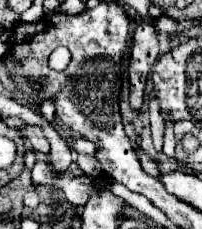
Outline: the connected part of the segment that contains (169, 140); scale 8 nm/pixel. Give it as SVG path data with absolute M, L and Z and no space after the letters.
M169 117L165 122L163 142L162 152L168 157L172 157L175 152L176 139L173 132L173 123L171 122L171 119Z

